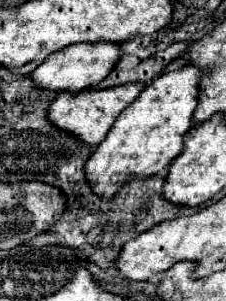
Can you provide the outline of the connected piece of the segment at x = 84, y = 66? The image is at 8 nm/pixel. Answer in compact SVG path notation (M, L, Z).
M81 42L65 46L63 50L57 50L43 62L43 66L37 66L31 76L35 78L37 86L49 88L49 90L65 90L65 92L79 92L85 88L95 88L119 62L121 58L121 44L119 42Z

